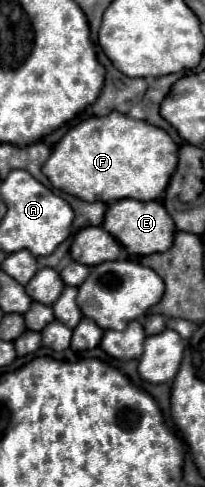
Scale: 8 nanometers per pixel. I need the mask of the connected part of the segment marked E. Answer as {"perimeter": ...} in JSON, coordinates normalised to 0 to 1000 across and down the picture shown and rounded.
{"perimeter":[[[663,409],[566,413],[527,425],[498,466],[527,470],[527,478],[546,478],[546,487],[566,487],[566,495],[634,524],[741,524],[820,515],[849,491],[849,454],[820,446],[800,421],[771,413],[722,413],[722,417]]]}

